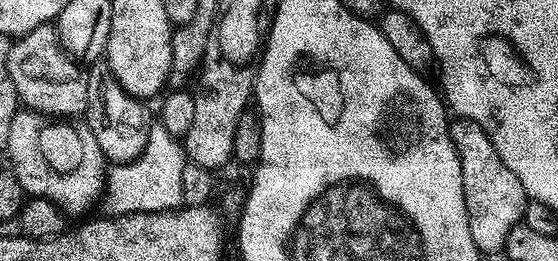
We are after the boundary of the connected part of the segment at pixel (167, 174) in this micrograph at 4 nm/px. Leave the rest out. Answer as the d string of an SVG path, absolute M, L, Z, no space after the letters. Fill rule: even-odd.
M160 121L148 133L147 146L133 163L114 164L106 172L103 192L104 211L108 216L131 215L135 212L162 214L176 210L182 199L182 173L187 162L184 148Z

